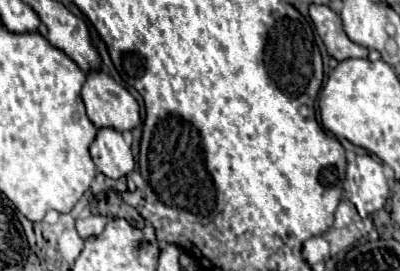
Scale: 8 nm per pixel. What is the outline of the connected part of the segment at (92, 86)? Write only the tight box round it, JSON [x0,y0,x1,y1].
[81,72,141,132]

